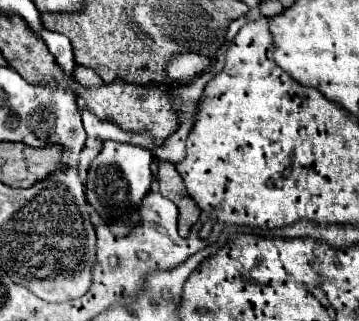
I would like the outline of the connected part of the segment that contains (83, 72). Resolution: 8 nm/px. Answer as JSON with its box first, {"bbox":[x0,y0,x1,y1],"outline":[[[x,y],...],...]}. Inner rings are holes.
{"bbox":[75,67,103,89],"outline":[[[77,67],[77,69],[75,69],[75,79],[77,79],[77,83],[79,83],[81,87],[87,87],[87,89],[97,87],[97,85],[103,83],[103,81],[99,79],[99,75],[97,75],[95,71],[87,69],[87,67]]]}

